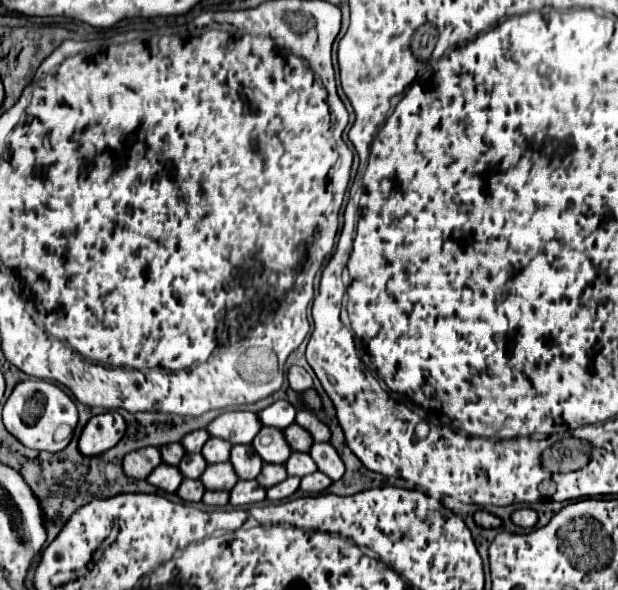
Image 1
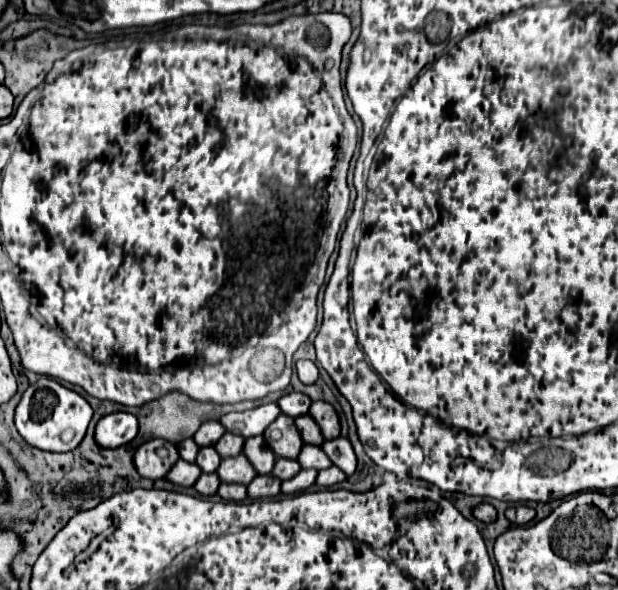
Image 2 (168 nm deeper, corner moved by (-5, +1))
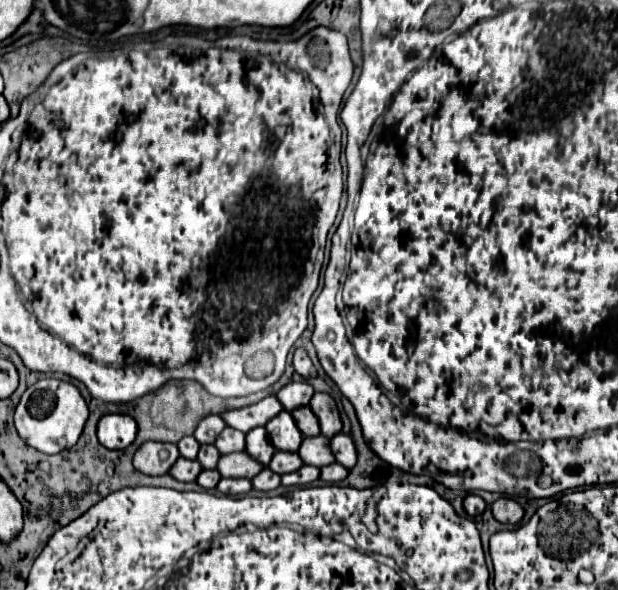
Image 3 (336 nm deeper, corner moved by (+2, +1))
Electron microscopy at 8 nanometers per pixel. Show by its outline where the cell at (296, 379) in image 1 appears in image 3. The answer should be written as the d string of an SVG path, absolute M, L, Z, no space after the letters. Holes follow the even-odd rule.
M297 348L297 350L295 350L295 356L293 356L293 366L295 366L295 370L297 370L303 378L307 378L307 380L317 376L317 368L313 366L313 362L311 362L309 354L305 352L305 348Z

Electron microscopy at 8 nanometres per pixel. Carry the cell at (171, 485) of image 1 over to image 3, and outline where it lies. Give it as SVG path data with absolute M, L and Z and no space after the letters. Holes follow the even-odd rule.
M179 458L175 464L173 464L173 468L171 468L171 476L175 476L177 480L181 480L181 482L193 482L193 480L197 480L197 476L199 476L199 472L201 472L203 468L201 468L201 464L197 462L197 460L187 460L187 458Z

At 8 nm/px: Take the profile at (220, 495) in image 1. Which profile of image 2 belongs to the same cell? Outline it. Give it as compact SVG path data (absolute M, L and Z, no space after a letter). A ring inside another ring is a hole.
M220 484L218 496L220 496L222 500L242 502L242 500L246 498L246 486L242 486L242 484Z

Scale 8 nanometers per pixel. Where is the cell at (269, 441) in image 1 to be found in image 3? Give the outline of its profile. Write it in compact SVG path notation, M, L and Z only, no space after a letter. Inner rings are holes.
M283 410L279 412L271 422L267 422L267 432L275 444L277 450L285 450L285 452L297 452L301 442L303 442L303 434L299 432L291 412Z

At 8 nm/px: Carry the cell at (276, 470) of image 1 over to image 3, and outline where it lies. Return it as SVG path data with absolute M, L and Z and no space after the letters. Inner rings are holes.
M277 450L275 456L269 462L269 468L277 474L289 474L289 472L297 472L303 466L303 460L297 452L281 452Z

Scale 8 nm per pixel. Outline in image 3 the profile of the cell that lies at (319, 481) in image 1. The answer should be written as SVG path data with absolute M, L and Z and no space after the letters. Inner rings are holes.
M339 462L321 468L321 480L323 480L323 482L329 482L329 484L335 484L335 482L345 480L347 474L349 474L349 470L347 470L343 464L339 464Z

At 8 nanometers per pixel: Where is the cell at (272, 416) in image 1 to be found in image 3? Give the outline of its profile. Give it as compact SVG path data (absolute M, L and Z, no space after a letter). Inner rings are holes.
M291 382L291 384L283 386L277 392L277 398L283 404L283 408L291 412L291 410L295 410L299 406L307 406L313 394L315 392L313 392L313 386L309 382Z

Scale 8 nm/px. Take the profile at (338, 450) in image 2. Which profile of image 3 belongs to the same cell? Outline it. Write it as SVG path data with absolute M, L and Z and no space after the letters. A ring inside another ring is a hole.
M339 434L331 438L331 448L333 454L337 458L339 464L343 464L345 468L353 468L357 462L357 450L355 450L355 442L351 436L347 434Z

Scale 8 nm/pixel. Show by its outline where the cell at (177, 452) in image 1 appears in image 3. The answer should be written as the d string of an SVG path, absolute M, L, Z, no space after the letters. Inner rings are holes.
M189 436L189 438L183 438L177 446L179 446L181 456L185 456L185 458L197 458L197 452L199 452L201 444L193 436Z

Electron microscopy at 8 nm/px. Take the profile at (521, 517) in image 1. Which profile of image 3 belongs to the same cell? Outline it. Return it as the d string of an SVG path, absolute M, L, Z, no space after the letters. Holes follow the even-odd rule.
M499 498L491 504L493 518L503 524L517 524L523 518L523 508L513 498Z

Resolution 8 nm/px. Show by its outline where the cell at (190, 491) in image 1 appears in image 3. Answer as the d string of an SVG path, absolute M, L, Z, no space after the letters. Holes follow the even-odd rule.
M203 470L199 474L199 478L197 478L197 484L203 486L203 488L207 488L207 490L211 490L211 488L217 486L219 480L221 480L221 474L217 470Z

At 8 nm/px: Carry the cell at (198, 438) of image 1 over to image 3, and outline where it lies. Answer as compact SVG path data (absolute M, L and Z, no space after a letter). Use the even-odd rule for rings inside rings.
M207 416L199 422L199 428L195 430L195 438L199 440L199 444L213 444L215 438L223 432L225 422L221 416Z

